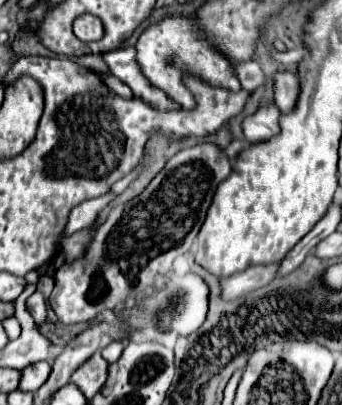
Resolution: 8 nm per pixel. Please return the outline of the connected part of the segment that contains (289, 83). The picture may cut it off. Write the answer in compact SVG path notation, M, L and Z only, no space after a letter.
M277 73L273 75L273 89L275 89L275 105L281 113L289 113L293 103L297 103L299 95L299 79L293 73Z

